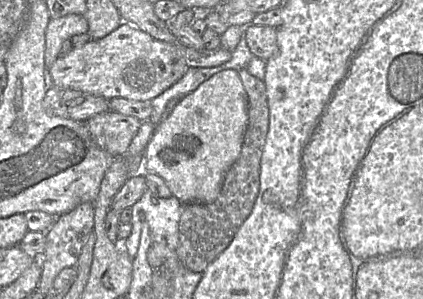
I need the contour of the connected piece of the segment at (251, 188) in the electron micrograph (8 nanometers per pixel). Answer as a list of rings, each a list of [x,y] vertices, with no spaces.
[[[247,69],[237,71],[248,96],[248,126],[241,153],[224,177],[218,197],[209,204],[182,204],[179,221],[179,245],[177,255],[180,262],[193,272],[203,273],[208,265],[223,252],[233,240],[240,226],[250,215],[260,186],[260,161],[269,128],[269,108],[266,87],[262,80],[251,75]]]

